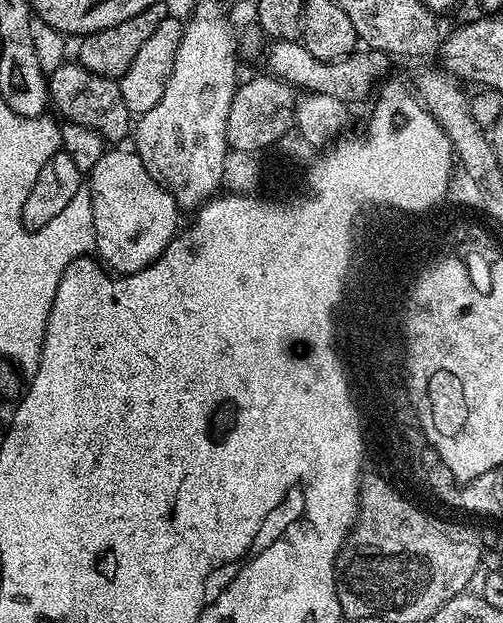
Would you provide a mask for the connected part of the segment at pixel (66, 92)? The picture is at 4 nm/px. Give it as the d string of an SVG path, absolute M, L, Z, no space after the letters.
M79 62L73 64L58 63L48 73L49 94L52 105L65 115L64 119L71 124L87 126L101 135L106 142L121 140L131 132L131 113L127 102L123 102L121 85L112 76L100 76L87 70Z

